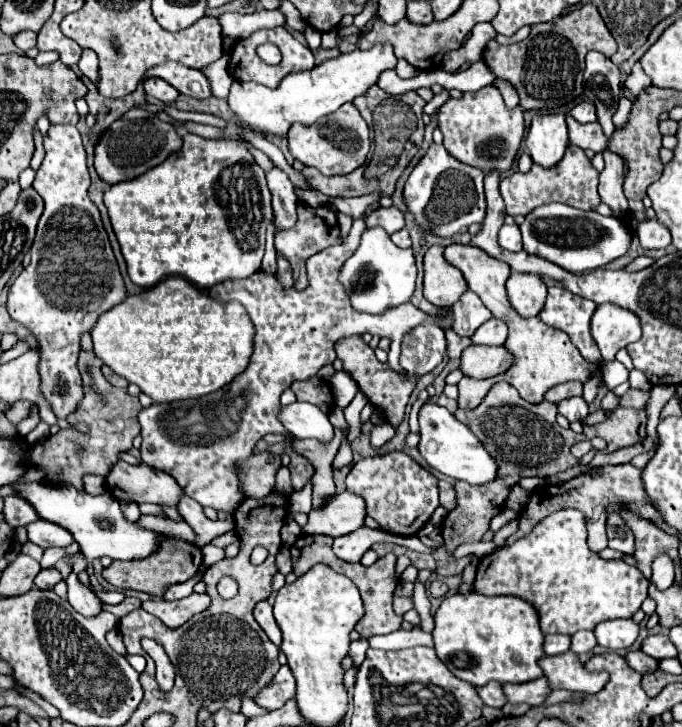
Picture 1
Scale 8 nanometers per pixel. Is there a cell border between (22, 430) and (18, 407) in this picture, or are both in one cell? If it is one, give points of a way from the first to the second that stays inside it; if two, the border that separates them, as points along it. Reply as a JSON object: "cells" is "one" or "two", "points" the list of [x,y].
{"cells":"two","points":[[16,425],[19,424],[21,420],[24,420],[25,418],[28,418],[31,415],[34,405]]}

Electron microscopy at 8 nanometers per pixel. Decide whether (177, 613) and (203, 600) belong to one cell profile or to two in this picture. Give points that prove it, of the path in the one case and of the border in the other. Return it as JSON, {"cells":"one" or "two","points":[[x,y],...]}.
{"cells":"one","points":[[190,609]]}

